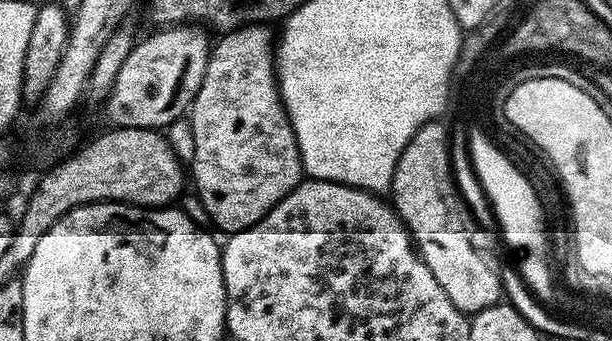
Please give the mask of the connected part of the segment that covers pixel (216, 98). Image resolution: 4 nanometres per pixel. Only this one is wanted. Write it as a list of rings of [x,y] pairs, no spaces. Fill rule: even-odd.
[[[249,24],[246,28],[234,28],[231,32],[222,33],[214,41],[211,49],[211,57],[205,66],[205,78],[201,82],[201,90],[197,90],[195,100],[189,109],[191,116],[191,168],[189,164],[189,176],[195,179],[195,188],[199,191],[199,200],[207,211],[207,216],[223,231],[223,234],[240,232],[246,228],[252,228],[258,220],[265,218],[281,198],[289,195],[300,182],[304,175],[303,163],[299,157],[299,147],[293,126],[287,117],[287,111],[283,109],[283,100],[279,97],[279,82],[275,79],[275,45],[272,29],[262,24]]]

